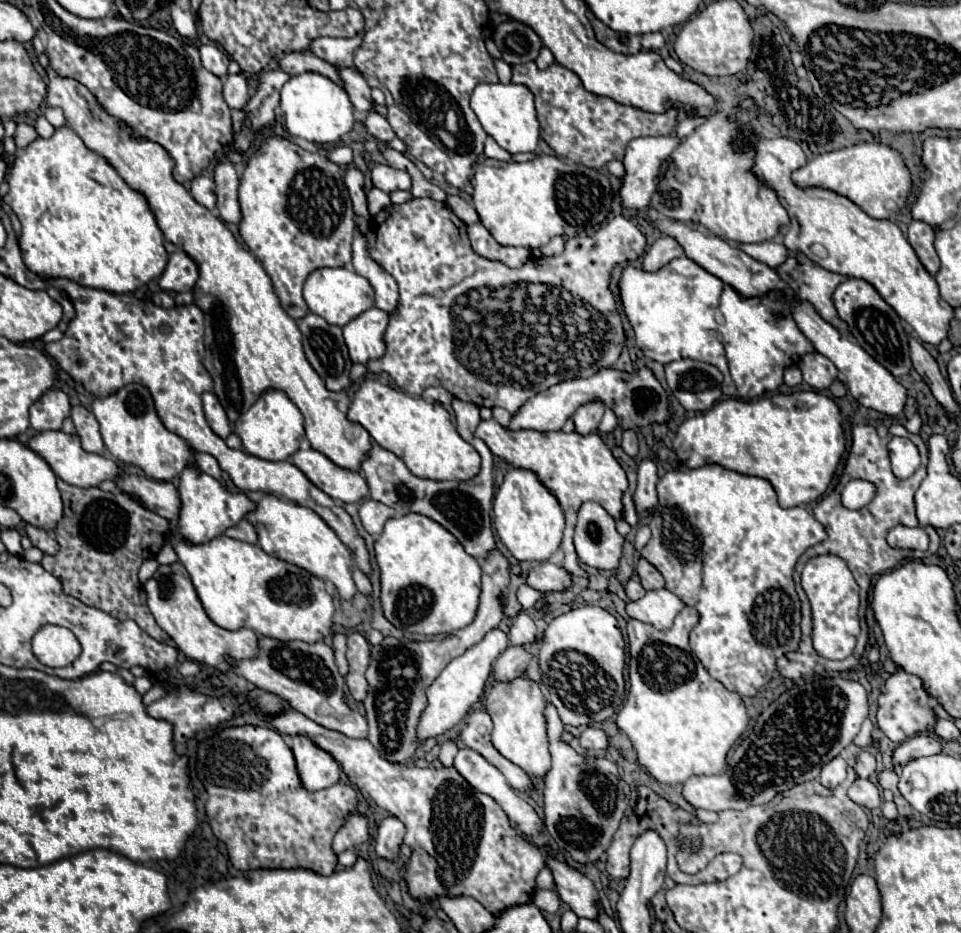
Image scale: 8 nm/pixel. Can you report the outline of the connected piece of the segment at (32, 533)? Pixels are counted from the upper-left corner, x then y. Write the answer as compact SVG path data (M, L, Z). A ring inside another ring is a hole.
M26 525L26 533L32 541L34 547L38 547L44 555L56 555L58 553L58 545L56 545L56 537L48 531L42 531L42 529L36 529L32 525Z

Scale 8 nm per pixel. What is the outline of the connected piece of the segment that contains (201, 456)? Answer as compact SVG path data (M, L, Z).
M196 453L194 455L194 463L196 463L196 467L200 471L204 471L204 473L216 477L216 479L220 479L220 465L218 465L218 461L212 455L208 455L208 453Z

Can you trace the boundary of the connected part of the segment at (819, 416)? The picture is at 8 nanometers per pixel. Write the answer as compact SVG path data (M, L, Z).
M796 391L790 395L774 393L748 403L738 399L722 399L712 409L684 421L672 441L672 449L682 469L720 465L740 475L762 477L772 483L780 507L796 507L816 501L828 489L846 445L840 419L838 405L830 397L816 391Z

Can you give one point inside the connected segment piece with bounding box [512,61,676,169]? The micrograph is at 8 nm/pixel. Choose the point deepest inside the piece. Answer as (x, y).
(584, 128)

